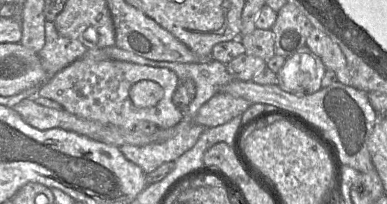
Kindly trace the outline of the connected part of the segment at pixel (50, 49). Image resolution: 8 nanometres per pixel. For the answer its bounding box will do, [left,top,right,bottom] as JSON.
[38,21,87,77]

